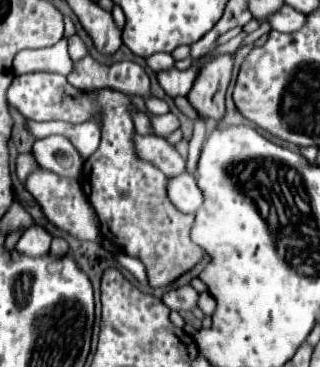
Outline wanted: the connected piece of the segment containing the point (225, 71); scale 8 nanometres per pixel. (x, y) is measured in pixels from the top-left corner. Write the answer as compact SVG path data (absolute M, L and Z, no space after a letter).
M220 55L206 63L198 73L198 79L188 93L190 105L196 109L198 117L218 125L226 113L224 95L232 77L232 55Z

